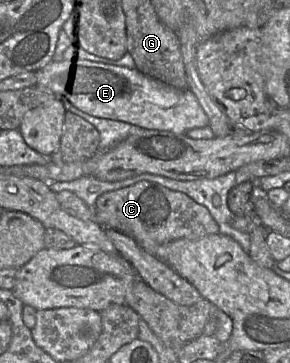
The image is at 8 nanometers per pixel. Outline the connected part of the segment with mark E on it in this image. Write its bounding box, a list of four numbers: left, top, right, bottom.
[35,60,209,134]

